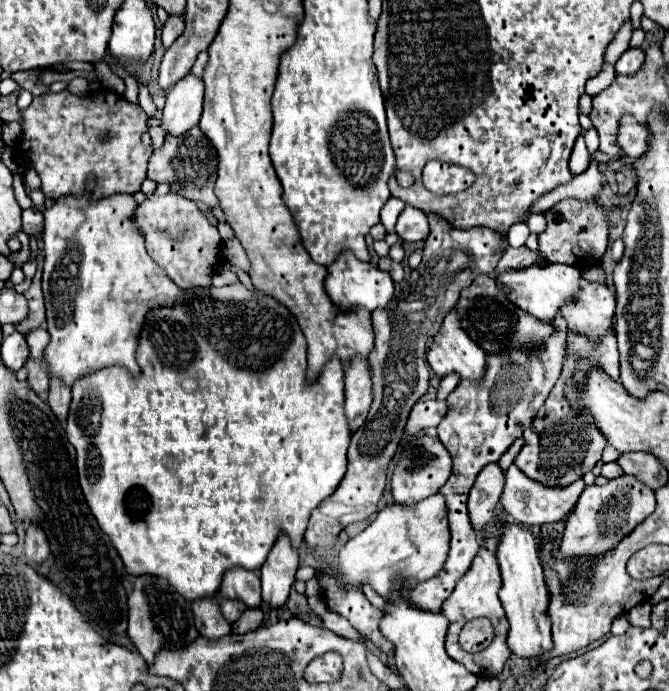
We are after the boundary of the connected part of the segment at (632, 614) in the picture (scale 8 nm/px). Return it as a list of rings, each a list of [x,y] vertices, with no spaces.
[[[645,602],[645,604],[637,604],[635,608],[631,608],[627,612],[627,622],[631,626],[645,626],[649,628],[651,622],[649,622],[649,614],[651,614],[651,604]]]

